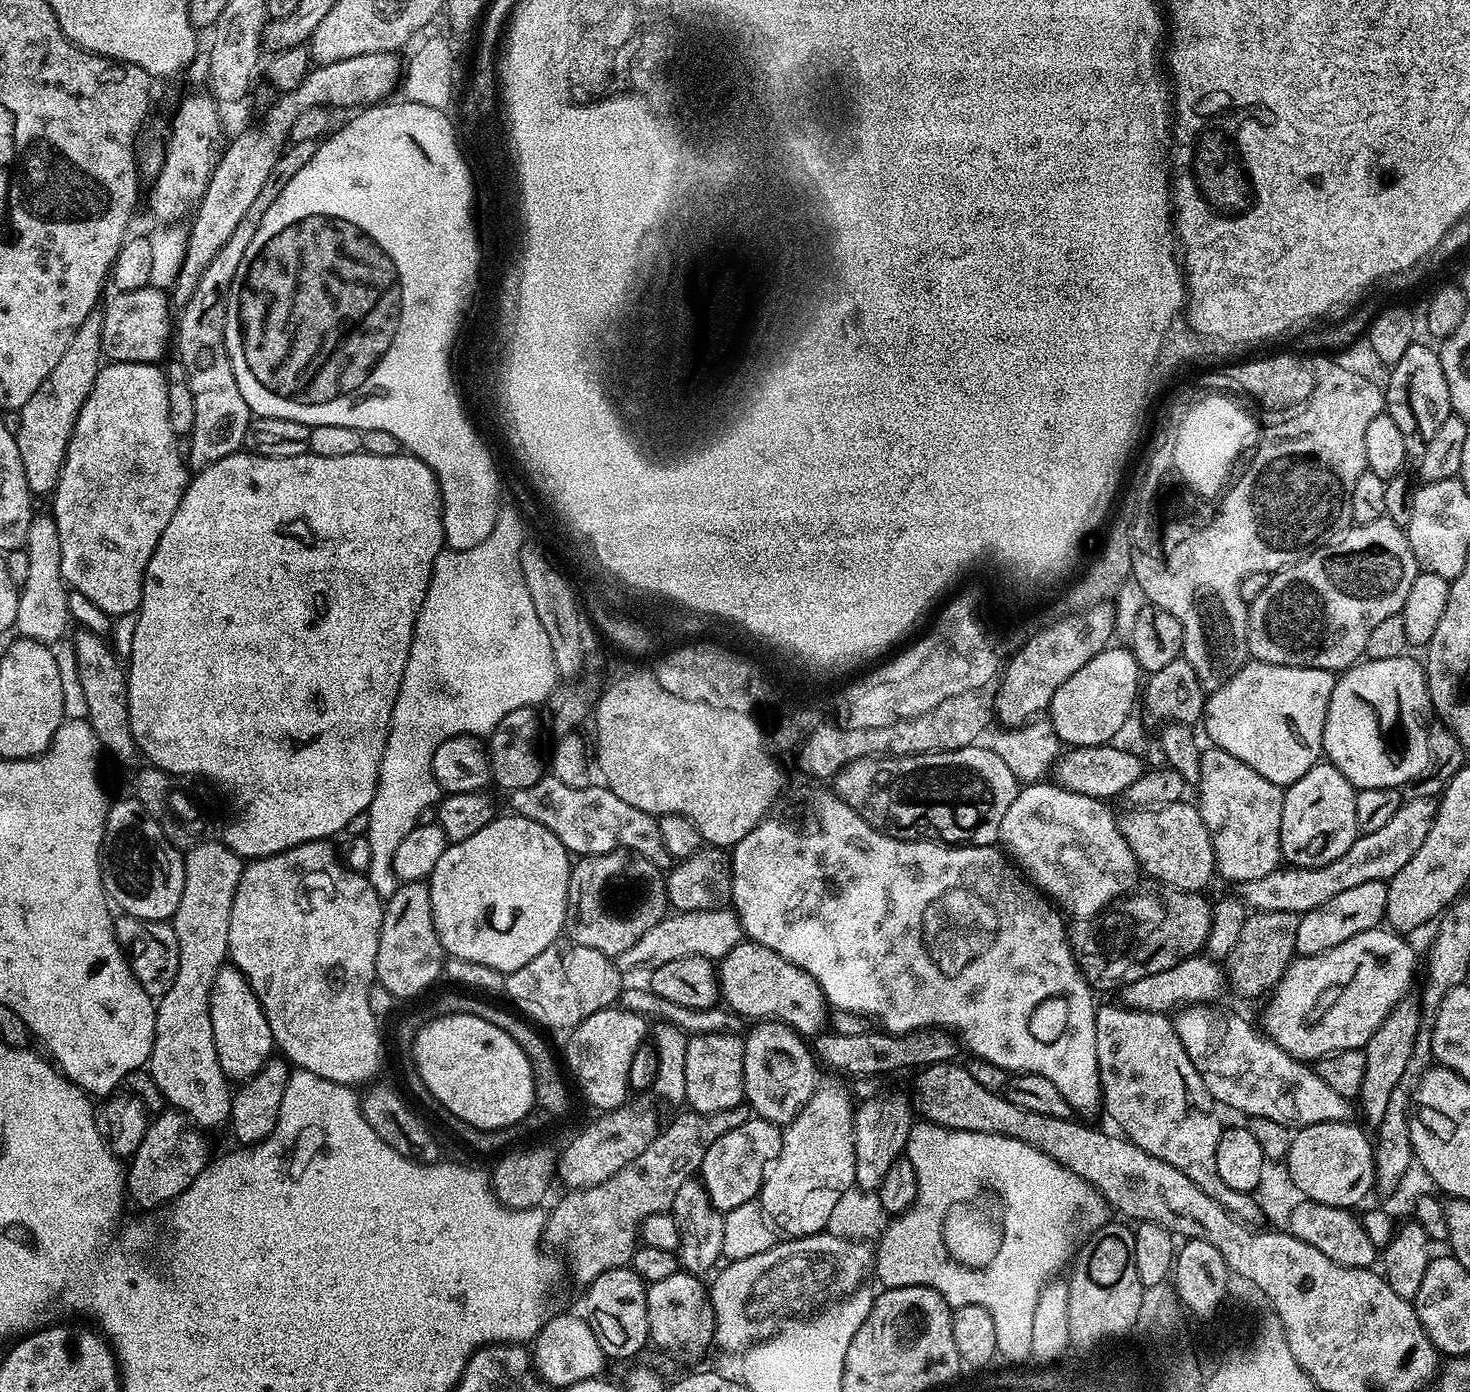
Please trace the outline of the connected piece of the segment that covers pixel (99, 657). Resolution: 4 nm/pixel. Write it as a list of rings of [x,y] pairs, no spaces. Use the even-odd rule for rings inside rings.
[[[80,632],[74,638],[77,680],[86,698],[87,722],[101,749],[108,752],[124,768],[132,768],[142,760],[134,742],[128,721],[128,673],[121,657],[110,647],[109,641],[92,632]]]

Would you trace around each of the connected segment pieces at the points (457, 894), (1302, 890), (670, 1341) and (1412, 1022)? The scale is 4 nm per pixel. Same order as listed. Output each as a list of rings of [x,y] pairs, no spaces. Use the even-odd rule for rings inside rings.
[[[515,814],[507,815],[497,815],[486,826],[482,826],[482,830],[478,830],[478,834],[470,834],[470,838],[466,838],[466,842],[449,843],[427,881],[430,890],[430,902],[432,903],[434,930],[438,934],[445,953],[449,957],[462,958],[466,962],[482,962],[482,966],[490,966],[494,970],[505,974],[518,971],[520,967],[526,966],[547,947],[555,945],[561,939],[564,932],[564,915],[566,914],[566,902],[568,901],[568,874],[570,871],[568,849],[562,846],[562,842],[558,842],[558,838],[554,838],[554,834],[550,834],[550,830],[546,830],[546,826],[542,826],[538,822],[530,822],[530,818],[522,818]]]
[[[1433,799],[1407,800],[1401,803],[1398,813],[1374,834],[1359,835],[1346,854],[1326,867],[1276,869],[1262,878],[1243,881],[1237,885],[1237,897],[1251,911],[1270,913],[1294,913],[1303,915],[1324,905],[1337,894],[1362,886],[1365,882],[1389,881],[1410,862],[1426,840],[1430,826],[1436,817],[1437,803]]]
[[[678,1270],[674,1274],[670,1274],[670,1278],[662,1278],[662,1282],[654,1282],[653,1284],[647,1285],[648,1293],[646,1294],[646,1310],[648,1311],[648,1339],[653,1345],[657,1344],[660,1348],[665,1348],[668,1352],[676,1352],[679,1348],[692,1348],[697,1344],[698,1347],[702,1348],[707,1343],[710,1344],[714,1338],[714,1325],[712,1323],[712,1310],[708,1302],[708,1293],[705,1285],[700,1285],[702,1282],[699,1275],[691,1275],[685,1270]]]
[[[1405,998],[1384,1020],[1384,1024],[1374,1032],[1370,1042],[1363,1049],[1366,1054],[1366,1075],[1362,1078],[1362,1090],[1358,1097],[1358,1112],[1372,1123],[1379,1126],[1386,1118],[1386,1106],[1390,1103],[1390,1094],[1398,1086],[1398,1078],[1406,1074],[1410,1063],[1410,1054],[1414,1054],[1414,1042],[1422,1027],[1422,1009],[1415,999]]]

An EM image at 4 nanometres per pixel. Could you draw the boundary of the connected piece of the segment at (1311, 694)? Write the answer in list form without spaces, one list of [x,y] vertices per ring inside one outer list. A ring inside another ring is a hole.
[[[1252,660],[1204,702],[1202,725],[1215,747],[1234,754],[1262,778],[1287,786],[1324,756],[1324,727],[1337,673]]]

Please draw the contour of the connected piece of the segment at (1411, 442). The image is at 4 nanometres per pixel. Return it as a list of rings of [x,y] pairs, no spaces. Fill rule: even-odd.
[[[1414,342],[1406,350],[1406,354],[1402,354],[1402,358],[1396,364],[1391,365],[1389,372],[1392,373],[1388,376],[1388,384],[1386,383],[1386,414],[1394,418],[1394,422],[1398,422],[1398,431],[1402,433],[1402,442],[1406,442],[1409,457],[1419,458],[1430,446],[1442,422],[1446,422],[1446,418],[1453,415],[1450,386],[1442,370],[1439,351],[1431,343],[1417,344]]]

